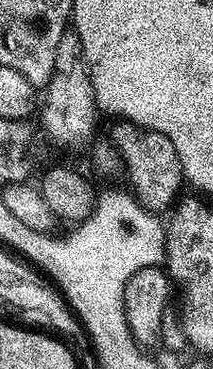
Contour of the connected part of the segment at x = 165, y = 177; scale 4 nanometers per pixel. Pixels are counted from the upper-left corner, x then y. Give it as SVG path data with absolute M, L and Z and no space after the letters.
M118 118L113 123L110 128L110 140L114 143L115 150L122 155L120 164L126 169L129 185L135 197L151 212L165 213L179 199L178 191L184 188L182 163L180 154L176 154L176 146L172 146L170 139L164 134L142 128L138 124L133 124L131 120Z

